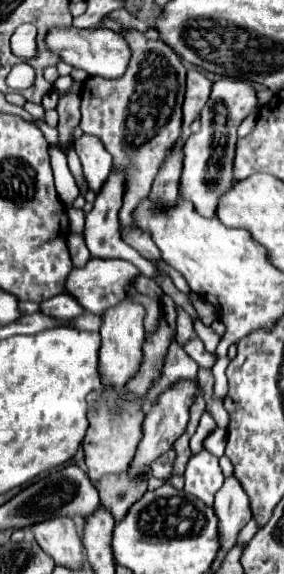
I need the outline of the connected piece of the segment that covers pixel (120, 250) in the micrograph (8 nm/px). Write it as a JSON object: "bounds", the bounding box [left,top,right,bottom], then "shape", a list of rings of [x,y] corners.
{"bounds":[84,172,156,280],"shape":[[[110,172],[108,180],[104,182],[104,186],[96,194],[94,208],[86,214],[86,228],[84,228],[86,246],[88,246],[90,254],[96,256],[96,258],[122,258],[122,260],[128,260],[128,262],[136,264],[142,270],[144,276],[148,276],[150,280],[154,280],[156,278],[156,266],[150,260],[146,260],[144,256],[140,256],[132,246],[128,246],[120,238],[118,212],[122,208],[122,196],[124,196],[124,174],[122,172]]]}

